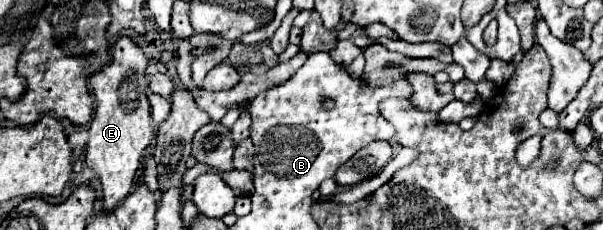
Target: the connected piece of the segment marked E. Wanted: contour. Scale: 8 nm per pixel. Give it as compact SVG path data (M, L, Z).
M119 37L111 47L111 63L89 79L97 107L89 127L85 165L91 167L101 179L105 209L113 209L125 195L131 193L135 173L141 167L143 149L155 135L155 127L149 117L151 107L145 95L147 63L147 55L131 37Z

